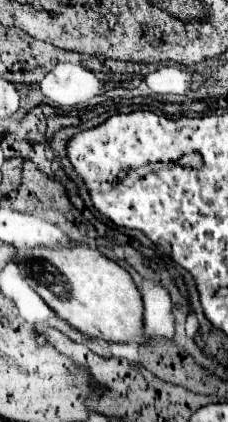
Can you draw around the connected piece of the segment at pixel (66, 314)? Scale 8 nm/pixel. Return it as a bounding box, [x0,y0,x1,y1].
[17,244,147,344]

